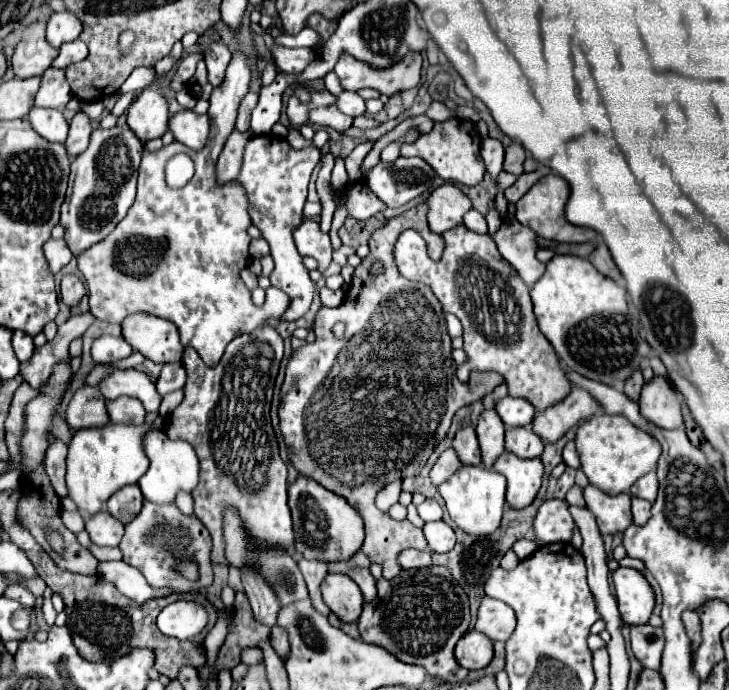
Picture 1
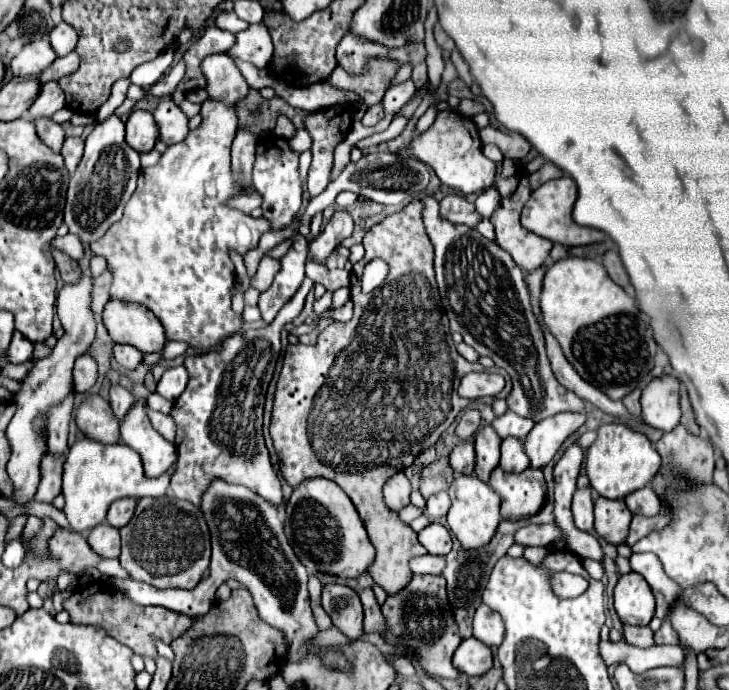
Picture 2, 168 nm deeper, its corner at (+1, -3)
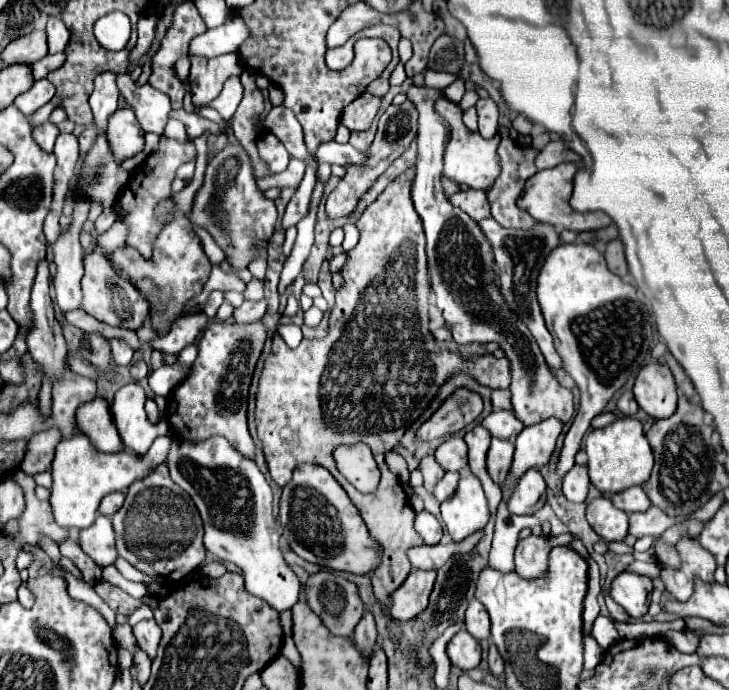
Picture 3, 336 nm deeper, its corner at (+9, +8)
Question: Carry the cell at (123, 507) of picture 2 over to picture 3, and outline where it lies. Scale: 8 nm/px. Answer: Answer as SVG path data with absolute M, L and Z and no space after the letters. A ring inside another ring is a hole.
M109 493L107 497L103 497L103 501L99 505L99 513L107 515L107 517L115 515L121 509L123 499L125 499L125 493Z

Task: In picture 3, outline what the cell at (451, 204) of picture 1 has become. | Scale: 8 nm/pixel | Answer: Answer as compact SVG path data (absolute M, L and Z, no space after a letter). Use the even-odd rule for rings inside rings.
M471 189L469 191L457 191L457 193L449 195L449 201L455 207L461 207L475 221L481 221L481 219L485 219L485 217L491 215L485 191L475 191L475 189L473 191Z

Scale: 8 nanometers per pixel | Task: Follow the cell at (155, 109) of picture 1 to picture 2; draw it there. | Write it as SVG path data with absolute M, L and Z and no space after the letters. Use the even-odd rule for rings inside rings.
M145 110L131 112L131 116L127 120L127 134L125 134L127 144L131 148L135 148L135 152L143 154L143 152L153 150L157 138L159 138L159 130L155 126L153 114L145 112Z

